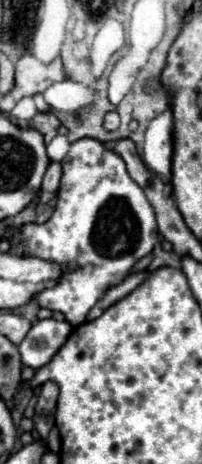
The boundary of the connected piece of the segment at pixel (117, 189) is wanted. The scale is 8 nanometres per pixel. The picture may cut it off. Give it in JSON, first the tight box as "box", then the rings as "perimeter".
{"box":[18,138,158,326],"perimeter":[[[92,138],[74,142],[62,166],[64,176],[54,214],[44,224],[22,224],[18,236],[20,244],[26,246],[26,256],[36,256],[62,268],[58,284],[38,292],[34,300],[42,308],[62,312],[72,326],[78,326],[106,290],[124,282],[134,264],[152,252],[158,226],[144,190],[128,176],[124,160],[102,142]]]}

